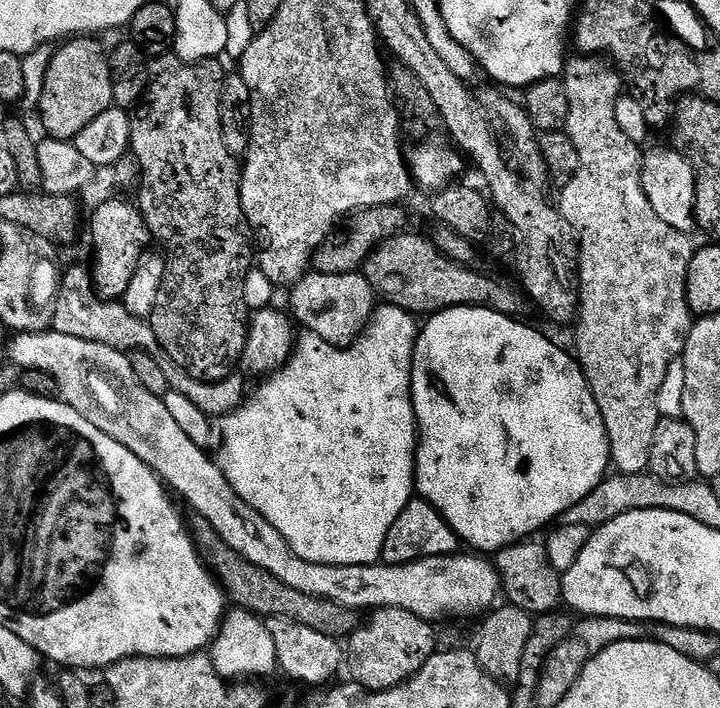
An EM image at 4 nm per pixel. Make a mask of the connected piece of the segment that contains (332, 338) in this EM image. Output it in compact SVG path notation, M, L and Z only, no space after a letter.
M312 270L293 284L291 315L301 329L312 332L318 338L330 342L335 348L349 348L364 332L368 319L378 303L377 293L360 272L350 274L322 274Z

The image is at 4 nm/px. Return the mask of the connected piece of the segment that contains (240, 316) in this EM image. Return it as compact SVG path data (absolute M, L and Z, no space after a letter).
M153 59L148 91L132 116L130 149L141 163L138 207L151 239L161 244L159 247L167 259L163 288L150 323L162 350L186 374L207 384L233 375L241 363L250 323L250 310L244 301L244 279L254 268L254 232L244 219L240 197L242 164L226 150L226 138L222 138L220 99L226 69L220 63L219 59L195 62Z

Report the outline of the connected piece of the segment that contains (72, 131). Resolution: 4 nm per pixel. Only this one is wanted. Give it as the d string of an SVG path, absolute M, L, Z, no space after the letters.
M72 38L61 43L52 53L38 105L40 120L51 139L75 141L76 136L98 118L98 114L113 107L110 56L96 40L99 39Z

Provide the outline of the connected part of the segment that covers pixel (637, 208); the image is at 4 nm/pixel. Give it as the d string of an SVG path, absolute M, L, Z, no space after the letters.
M576 54L564 65L562 79L566 98L570 98L570 114L566 131L578 150L580 169L568 184L559 189L558 207L574 226L580 246L578 279L580 298L576 328L578 363L584 369L590 390L598 402L602 422L608 435L610 464L617 473L629 476L648 472L650 446L654 446L654 430L662 419L656 395L662 390L666 370L684 355L684 343L693 326L694 315L688 308L687 268L694 245L685 233L674 230L650 206L644 189L644 156L641 145L630 142L618 126L616 104L626 85L611 59L603 55Z

